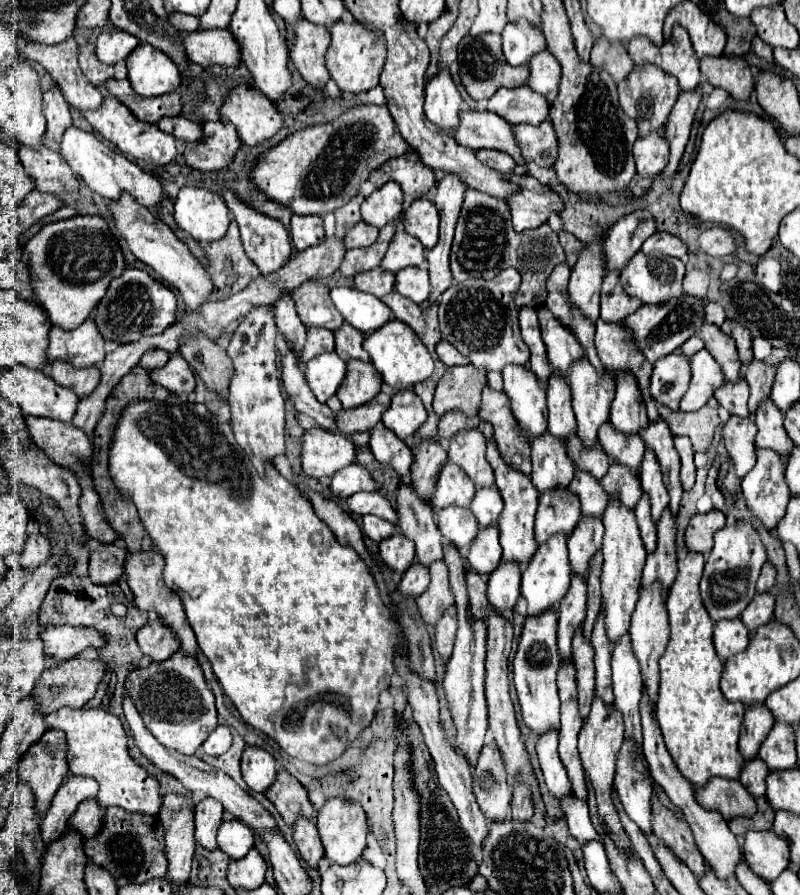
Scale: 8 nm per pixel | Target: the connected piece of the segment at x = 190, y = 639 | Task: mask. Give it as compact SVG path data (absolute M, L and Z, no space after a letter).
M150 548L150 550L144 550L144 552L136 552L136 554L128 554L126 556L126 578L128 578L128 586L134 594L134 602L140 610L146 610L146 612L158 612L158 616L176 632L176 636L180 638L180 646L182 646L182 652L194 656L196 654L196 636L194 636L194 630L190 628L188 620L186 620L186 612L184 612L184 606L182 606L182 600L180 596L170 590L164 580L162 580L162 570L164 570L164 556L160 556L160 552L156 552L156 548Z

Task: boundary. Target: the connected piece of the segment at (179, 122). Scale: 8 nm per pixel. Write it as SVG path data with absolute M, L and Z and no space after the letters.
M176 116L176 118L162 118L158 122L158 128L166 134L172 134L176 140L182 142L196 142L204 136L202 126L184 118L184 116Z

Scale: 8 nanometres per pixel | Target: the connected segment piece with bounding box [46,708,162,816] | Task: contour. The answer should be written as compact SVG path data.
M62 708L46 716L48 728L58 728L68 740L68 766L72 774L92 776L98 784L98 802L102 806L120 806L132 814L152 814L158 816L162 796L156 776L152 776L144 766L140 766L128 754L128 740L118 716L108 710L96 708Z

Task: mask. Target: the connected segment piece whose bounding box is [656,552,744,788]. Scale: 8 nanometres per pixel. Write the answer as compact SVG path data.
M688 552L684 560L678 560L678 576L668 590L666 606L670 614L670 642L666 646L666 652L660 658L660 692L656 702L656 718L664 734L666 748L680 770L680 774L692 782L696 788L704 786L710 778L738 778L744 758L738 750L738 732L744 718L744 704L728 704L724 700L724 694L720 692L720 674L724 668L724 662L718 658L714 644L712 644L712 630L714 622L710 620L702 600L698 582L704 570L704 556L696 552Z

